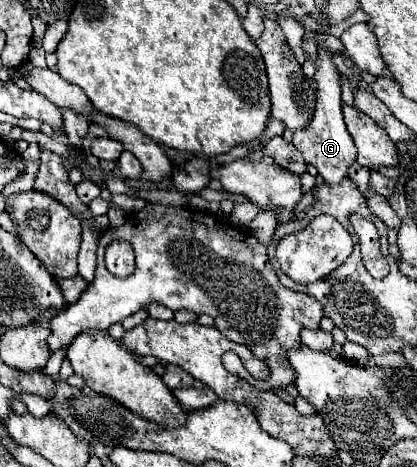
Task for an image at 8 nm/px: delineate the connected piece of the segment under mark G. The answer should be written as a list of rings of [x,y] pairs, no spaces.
[[[317,44],[317,70],[315,70],[315,82],[317,82],[317,92],[315,92],[315,110],[311,122],[293,134],[293,144],[299,148],[307,164],[313,164],[319,172],[319,176],[327,184],[337,184],[347,178],[349,166],[357,158],[357,148],[351,140],[351,134],[345,128],[343,114],[341,114],[341,84],[339,84],[339,72],[333,64],[331,50],[325,46]]]

